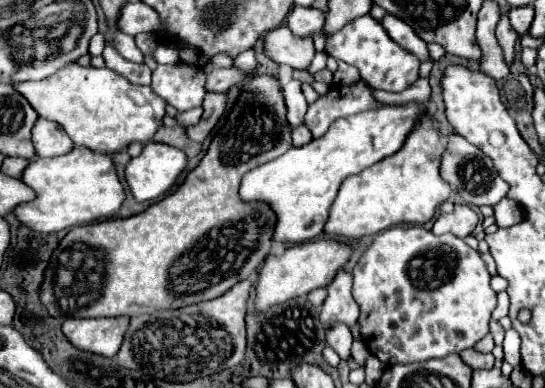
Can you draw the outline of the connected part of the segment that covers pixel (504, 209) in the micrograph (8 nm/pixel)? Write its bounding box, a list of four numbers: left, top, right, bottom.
[494,198,524,228]

